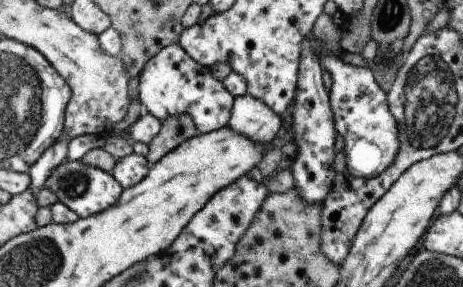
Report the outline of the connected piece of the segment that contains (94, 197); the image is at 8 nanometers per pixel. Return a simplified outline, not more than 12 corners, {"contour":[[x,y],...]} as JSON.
{"contour":[[82,160],[58,164],[45,188],[79,218],[113,206],[124,189]]}

